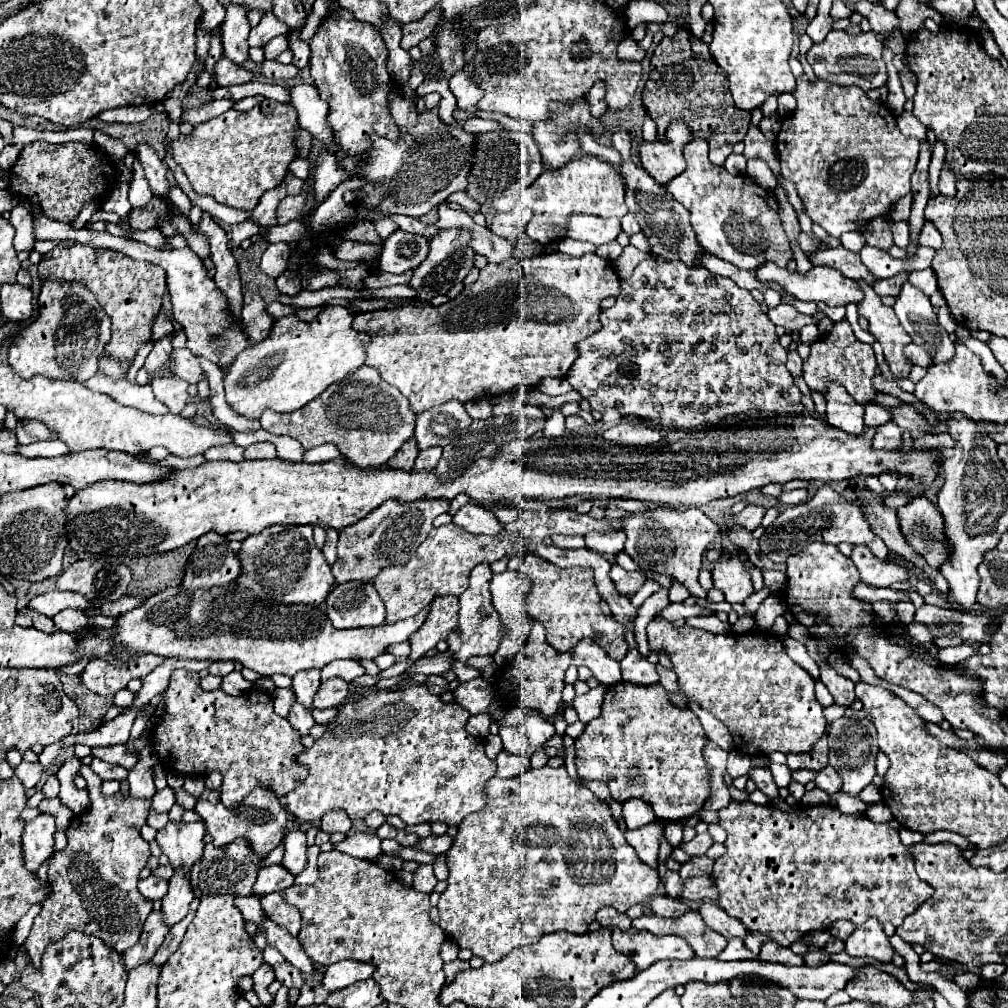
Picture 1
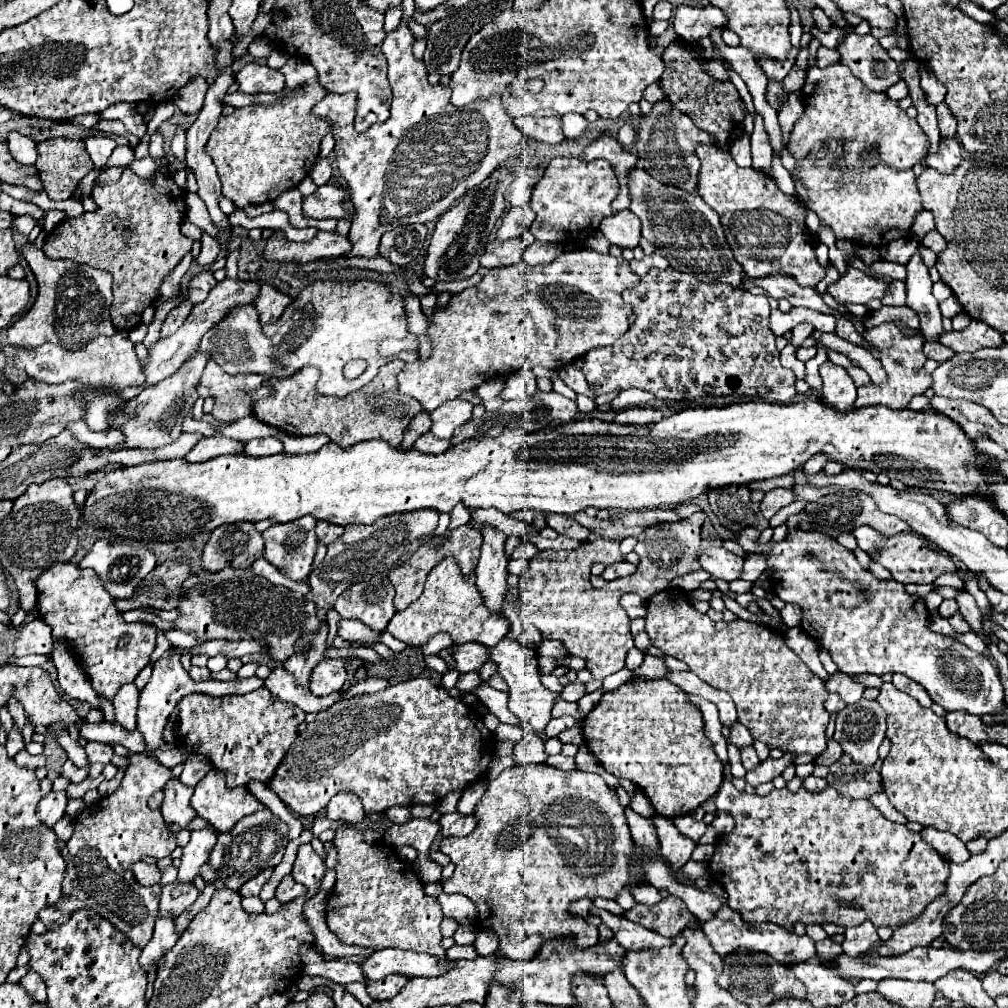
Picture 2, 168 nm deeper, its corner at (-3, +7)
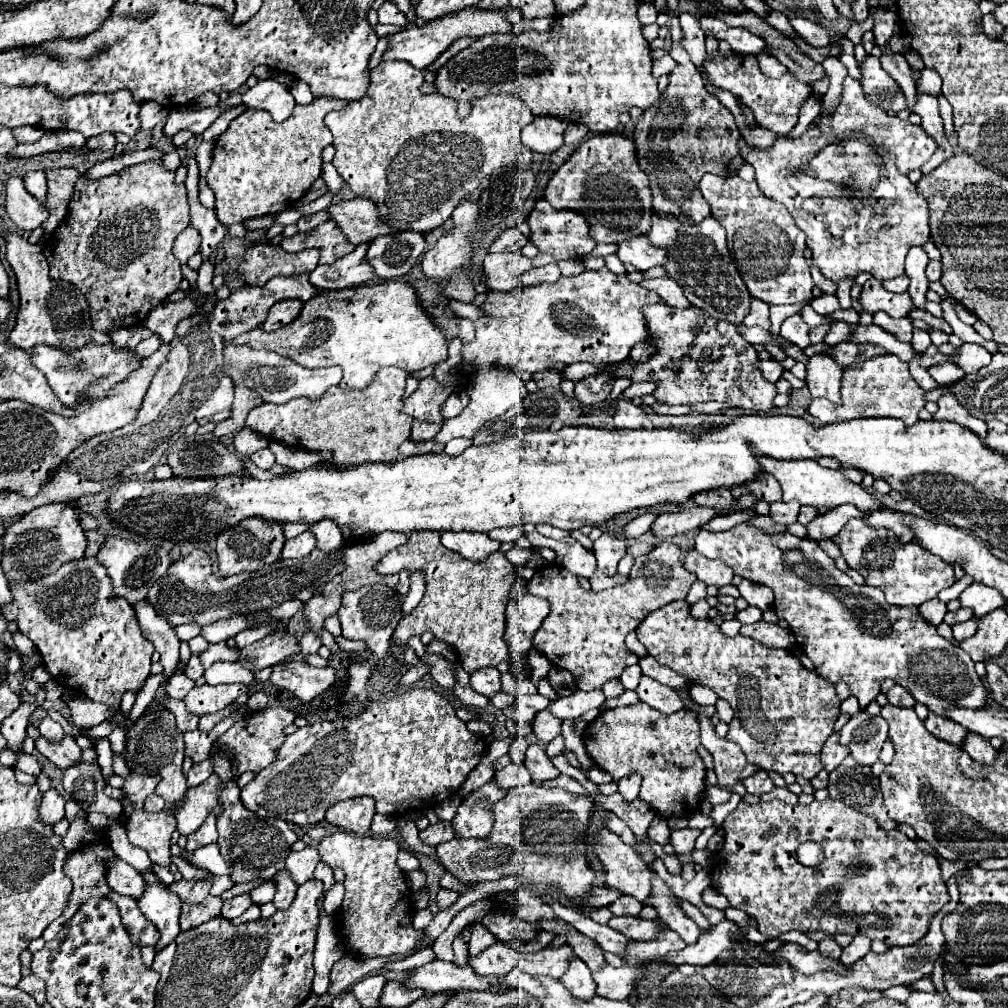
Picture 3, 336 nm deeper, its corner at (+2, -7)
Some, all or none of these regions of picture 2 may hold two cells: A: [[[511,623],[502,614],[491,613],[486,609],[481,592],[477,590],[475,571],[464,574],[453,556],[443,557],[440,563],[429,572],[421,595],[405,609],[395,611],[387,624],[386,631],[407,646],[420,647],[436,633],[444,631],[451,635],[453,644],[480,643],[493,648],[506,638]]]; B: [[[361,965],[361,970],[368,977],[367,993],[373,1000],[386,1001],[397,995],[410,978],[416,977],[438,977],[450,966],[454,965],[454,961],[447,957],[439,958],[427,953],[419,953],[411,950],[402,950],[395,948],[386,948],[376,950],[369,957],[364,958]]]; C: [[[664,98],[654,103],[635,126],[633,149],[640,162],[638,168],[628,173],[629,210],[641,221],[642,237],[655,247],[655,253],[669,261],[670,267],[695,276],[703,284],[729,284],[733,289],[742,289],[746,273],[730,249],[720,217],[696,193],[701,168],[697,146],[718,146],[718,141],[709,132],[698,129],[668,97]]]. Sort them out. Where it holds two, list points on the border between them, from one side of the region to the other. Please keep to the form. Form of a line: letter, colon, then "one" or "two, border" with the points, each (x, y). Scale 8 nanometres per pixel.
A: one
B: two, border (410, 977), (391, 973), (368, 982)
C: two, border (639, 167), (643, 167), (662, 184), (671, 184), (695, 192)

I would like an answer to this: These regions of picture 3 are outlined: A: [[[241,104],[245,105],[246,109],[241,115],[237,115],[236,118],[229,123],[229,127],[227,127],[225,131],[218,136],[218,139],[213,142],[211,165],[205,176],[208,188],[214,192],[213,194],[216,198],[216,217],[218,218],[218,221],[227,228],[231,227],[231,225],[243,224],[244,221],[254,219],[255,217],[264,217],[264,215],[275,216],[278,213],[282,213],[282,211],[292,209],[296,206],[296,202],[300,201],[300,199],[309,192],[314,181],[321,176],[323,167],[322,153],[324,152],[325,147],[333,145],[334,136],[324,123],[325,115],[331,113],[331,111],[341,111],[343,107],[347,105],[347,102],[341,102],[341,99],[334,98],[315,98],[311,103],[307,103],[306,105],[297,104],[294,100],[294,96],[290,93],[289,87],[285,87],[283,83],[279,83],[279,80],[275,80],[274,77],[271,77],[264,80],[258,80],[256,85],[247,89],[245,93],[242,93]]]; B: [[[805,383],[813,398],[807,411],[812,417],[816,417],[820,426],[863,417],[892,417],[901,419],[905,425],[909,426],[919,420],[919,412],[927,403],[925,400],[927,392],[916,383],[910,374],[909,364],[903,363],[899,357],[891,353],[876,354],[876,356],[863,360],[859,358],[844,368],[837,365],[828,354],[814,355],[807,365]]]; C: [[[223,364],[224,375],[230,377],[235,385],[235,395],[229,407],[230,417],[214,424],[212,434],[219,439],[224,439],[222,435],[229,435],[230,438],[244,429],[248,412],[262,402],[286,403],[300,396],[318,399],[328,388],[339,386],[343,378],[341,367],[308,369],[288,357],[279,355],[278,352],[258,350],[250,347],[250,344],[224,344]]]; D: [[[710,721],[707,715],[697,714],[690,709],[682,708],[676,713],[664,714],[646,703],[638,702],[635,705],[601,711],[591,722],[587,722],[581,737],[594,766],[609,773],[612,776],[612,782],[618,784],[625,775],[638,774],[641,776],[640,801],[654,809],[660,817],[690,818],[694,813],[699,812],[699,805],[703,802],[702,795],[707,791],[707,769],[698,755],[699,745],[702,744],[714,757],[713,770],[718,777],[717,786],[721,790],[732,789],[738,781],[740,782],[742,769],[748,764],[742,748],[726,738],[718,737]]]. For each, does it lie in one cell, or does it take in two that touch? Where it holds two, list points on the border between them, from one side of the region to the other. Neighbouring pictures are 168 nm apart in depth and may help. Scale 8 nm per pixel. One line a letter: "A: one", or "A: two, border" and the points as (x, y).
A: two, border (297, 104), (292, 109), (292, 112), (279, 122), (265, 110), (246, 108)
B: two, border (843, 368), (840, 376), (840, 401), (833, 403), (826, 398), (813, 398)
C: two, border (235, 386), (243, 385), (252, 388), (263, 401)
D: two, border (697, 714), (699, 729), (701, 743)

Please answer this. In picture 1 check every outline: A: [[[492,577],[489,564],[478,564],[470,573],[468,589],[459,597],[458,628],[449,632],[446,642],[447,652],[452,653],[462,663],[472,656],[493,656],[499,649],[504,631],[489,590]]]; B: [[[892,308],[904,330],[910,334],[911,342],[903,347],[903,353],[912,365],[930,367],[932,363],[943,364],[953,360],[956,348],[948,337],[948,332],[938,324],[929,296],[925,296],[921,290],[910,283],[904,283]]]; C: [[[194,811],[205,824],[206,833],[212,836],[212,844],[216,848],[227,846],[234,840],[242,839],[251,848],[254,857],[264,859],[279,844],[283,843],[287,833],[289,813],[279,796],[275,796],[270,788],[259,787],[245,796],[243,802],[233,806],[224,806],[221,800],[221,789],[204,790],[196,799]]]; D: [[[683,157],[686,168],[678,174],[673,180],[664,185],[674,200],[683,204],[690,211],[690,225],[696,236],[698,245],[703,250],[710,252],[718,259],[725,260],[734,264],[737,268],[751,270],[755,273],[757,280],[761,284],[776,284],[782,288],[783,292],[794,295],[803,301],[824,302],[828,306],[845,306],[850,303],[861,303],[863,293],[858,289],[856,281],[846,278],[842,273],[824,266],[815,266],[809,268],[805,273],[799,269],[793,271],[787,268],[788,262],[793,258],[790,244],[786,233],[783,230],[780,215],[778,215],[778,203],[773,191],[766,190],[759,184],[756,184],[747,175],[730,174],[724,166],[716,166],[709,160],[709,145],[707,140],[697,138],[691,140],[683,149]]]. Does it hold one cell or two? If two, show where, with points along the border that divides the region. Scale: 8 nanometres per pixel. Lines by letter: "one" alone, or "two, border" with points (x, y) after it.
A: one
B: two, border (911, 342), (913, 341), (922, 347), (933, 362)
C: one
D: two, border (786, 267), (780, 266), (773, 261), (766, 261), (760, 263), (752, 270)

